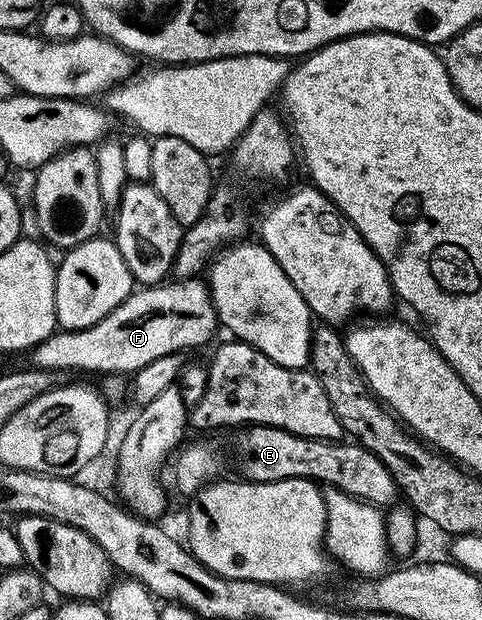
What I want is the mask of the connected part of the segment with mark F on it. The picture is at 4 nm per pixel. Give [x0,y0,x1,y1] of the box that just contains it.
[30,279,218,374]

